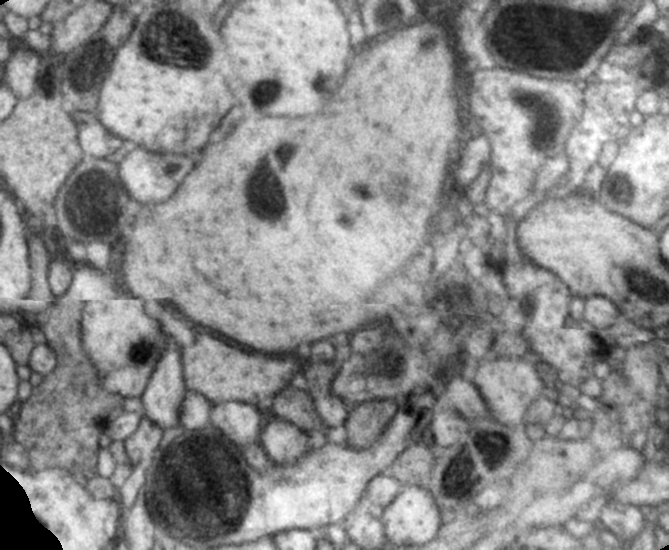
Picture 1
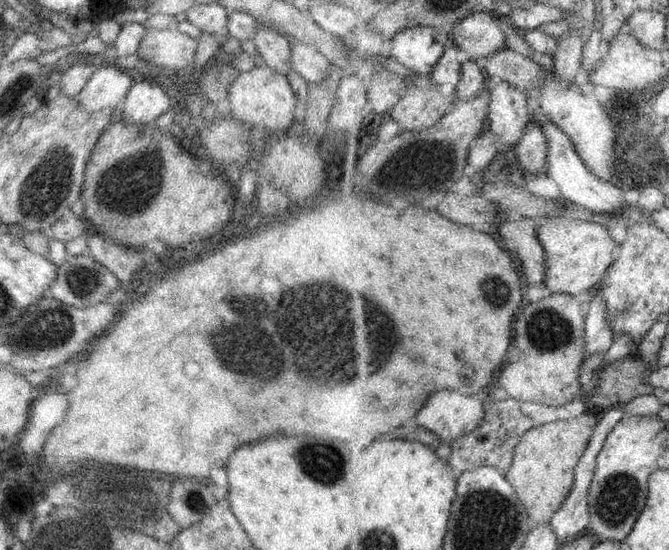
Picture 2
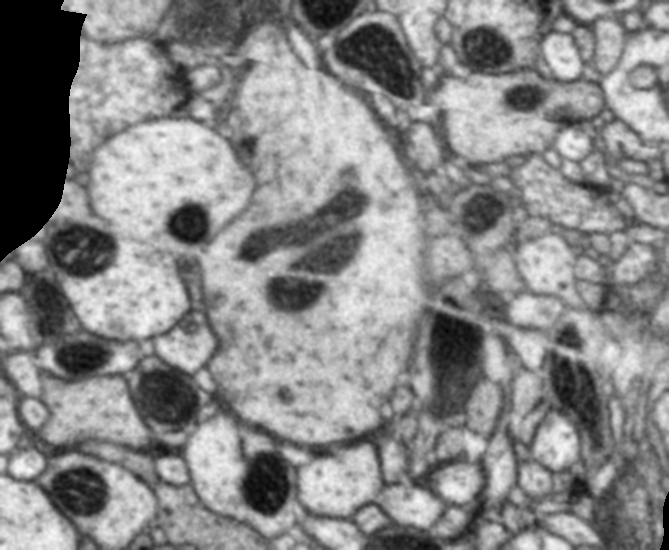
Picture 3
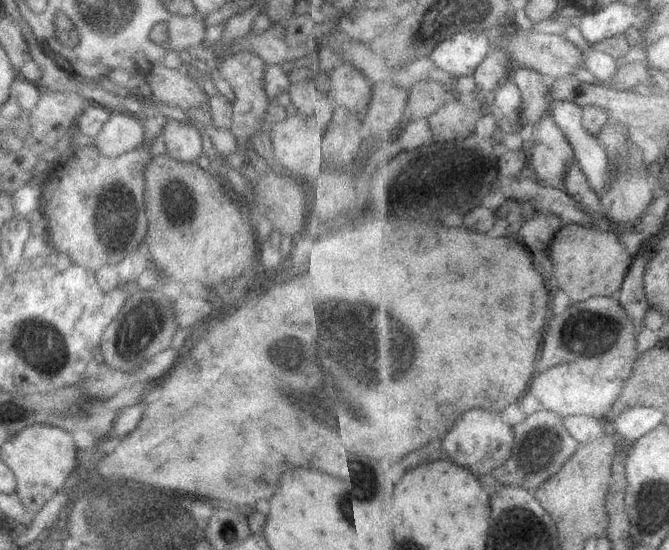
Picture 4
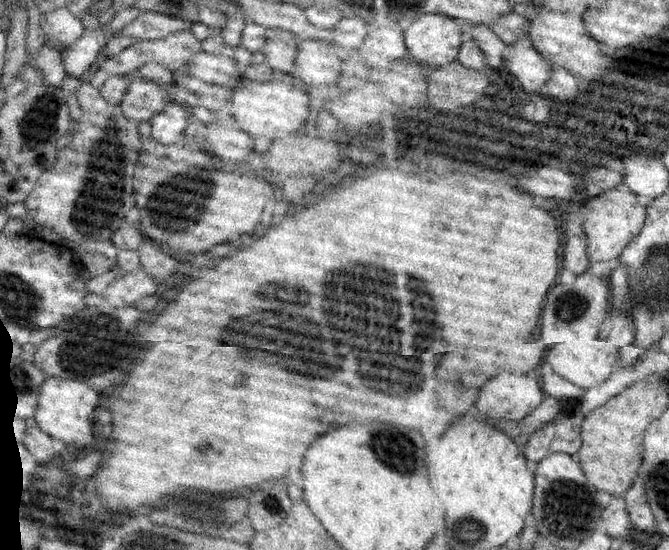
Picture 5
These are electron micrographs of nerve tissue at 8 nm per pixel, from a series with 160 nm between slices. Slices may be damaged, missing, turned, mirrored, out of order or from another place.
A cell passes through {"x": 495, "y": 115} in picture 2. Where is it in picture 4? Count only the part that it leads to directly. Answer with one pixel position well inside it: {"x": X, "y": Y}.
{"x": 551, "y": 150}

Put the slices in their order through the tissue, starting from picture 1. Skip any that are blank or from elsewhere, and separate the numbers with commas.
1, 3, 4, 2, 5

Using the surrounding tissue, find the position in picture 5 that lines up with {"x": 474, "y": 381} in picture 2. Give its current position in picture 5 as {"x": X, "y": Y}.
{"x": 536, "y": 366}

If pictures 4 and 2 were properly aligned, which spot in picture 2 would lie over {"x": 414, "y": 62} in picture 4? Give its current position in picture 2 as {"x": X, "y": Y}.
{"x": 384, "y": 56}

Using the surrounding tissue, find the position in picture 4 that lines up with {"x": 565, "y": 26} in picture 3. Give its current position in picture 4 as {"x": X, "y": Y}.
{"x": 74, "y": 147}

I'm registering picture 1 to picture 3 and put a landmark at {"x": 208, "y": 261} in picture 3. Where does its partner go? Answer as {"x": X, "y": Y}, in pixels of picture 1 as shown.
{"x": 252, "y": 129}

